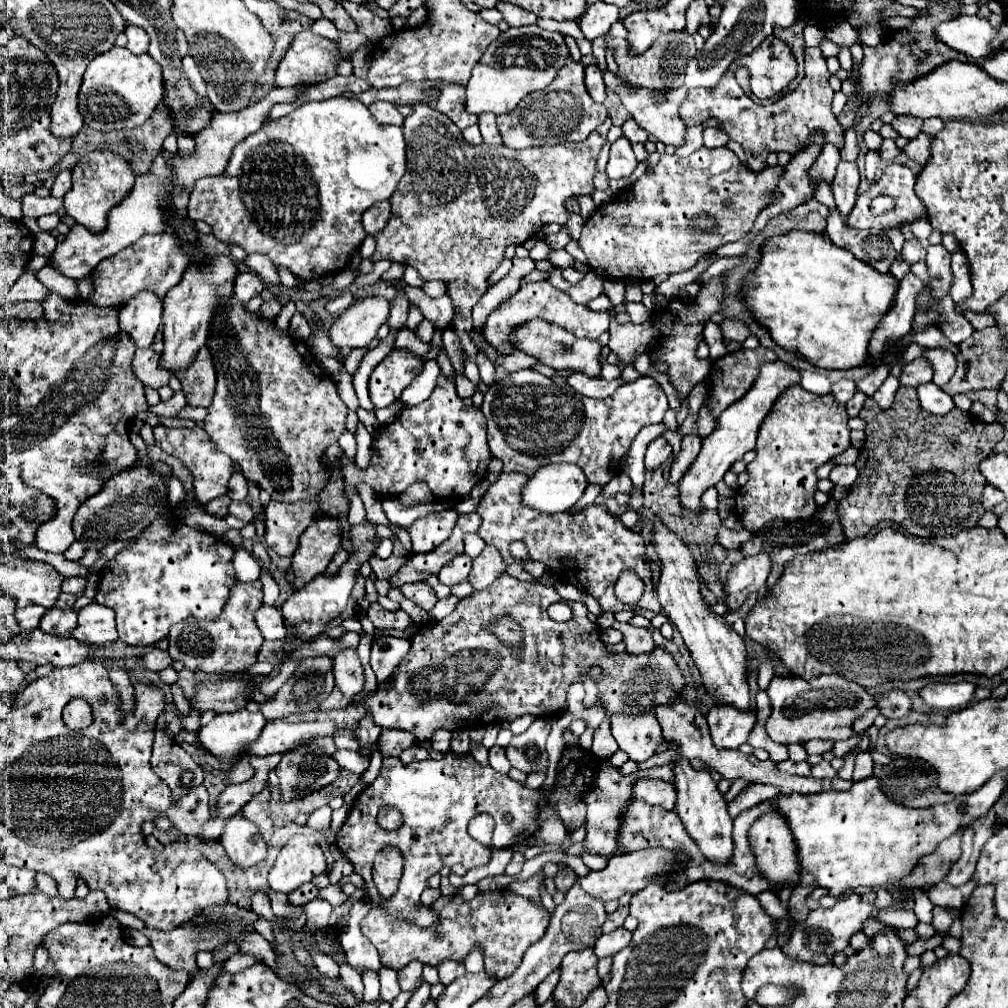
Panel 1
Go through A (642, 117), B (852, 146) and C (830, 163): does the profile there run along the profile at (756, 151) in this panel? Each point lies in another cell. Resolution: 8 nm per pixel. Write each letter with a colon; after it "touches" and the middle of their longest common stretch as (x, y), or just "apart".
A: touches (679, 112)
B: touches (844, 141)
C: touches (831, 144)

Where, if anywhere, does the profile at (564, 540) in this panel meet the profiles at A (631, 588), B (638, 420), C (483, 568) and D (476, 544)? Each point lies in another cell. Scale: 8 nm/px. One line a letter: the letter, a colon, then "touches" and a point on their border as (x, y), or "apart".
A: touches (617, 582)
B: touches (516, 471)
C: touches (499, 552)
D: touches (481, 539)

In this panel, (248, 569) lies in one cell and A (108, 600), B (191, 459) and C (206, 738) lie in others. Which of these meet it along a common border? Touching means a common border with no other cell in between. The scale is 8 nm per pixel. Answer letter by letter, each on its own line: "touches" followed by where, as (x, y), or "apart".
A: touches (232, 564)
B: apart
C: apart

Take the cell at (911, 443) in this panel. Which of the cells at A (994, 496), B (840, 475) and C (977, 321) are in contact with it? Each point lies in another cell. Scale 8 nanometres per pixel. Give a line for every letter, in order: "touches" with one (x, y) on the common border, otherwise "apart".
A: touches (981, 498)
B: touches (856, 477)
C: apart

